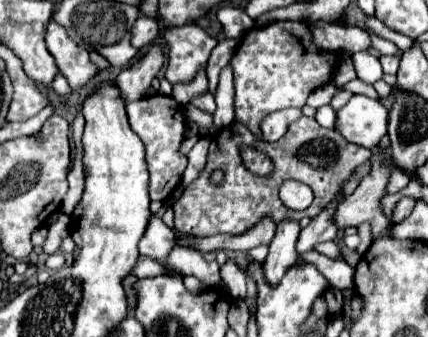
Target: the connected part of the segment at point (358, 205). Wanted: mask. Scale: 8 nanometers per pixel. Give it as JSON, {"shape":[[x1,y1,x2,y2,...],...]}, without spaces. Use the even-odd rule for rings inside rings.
{"shape":[[374,153,372,159,374,159,372,173,360,183,360,189,356,189,356,193,352,193,344,203,338,205,336,225,340,229,344,229,348,225,358,225,362,221,370,221,373,241,374,237,378,237,386,231,386,227,390,223,380,211,380,199,387,194,384,189,386,189,388,175,394,169,394,165,390,161,390,169,384,169,380,165,378,153]]}

